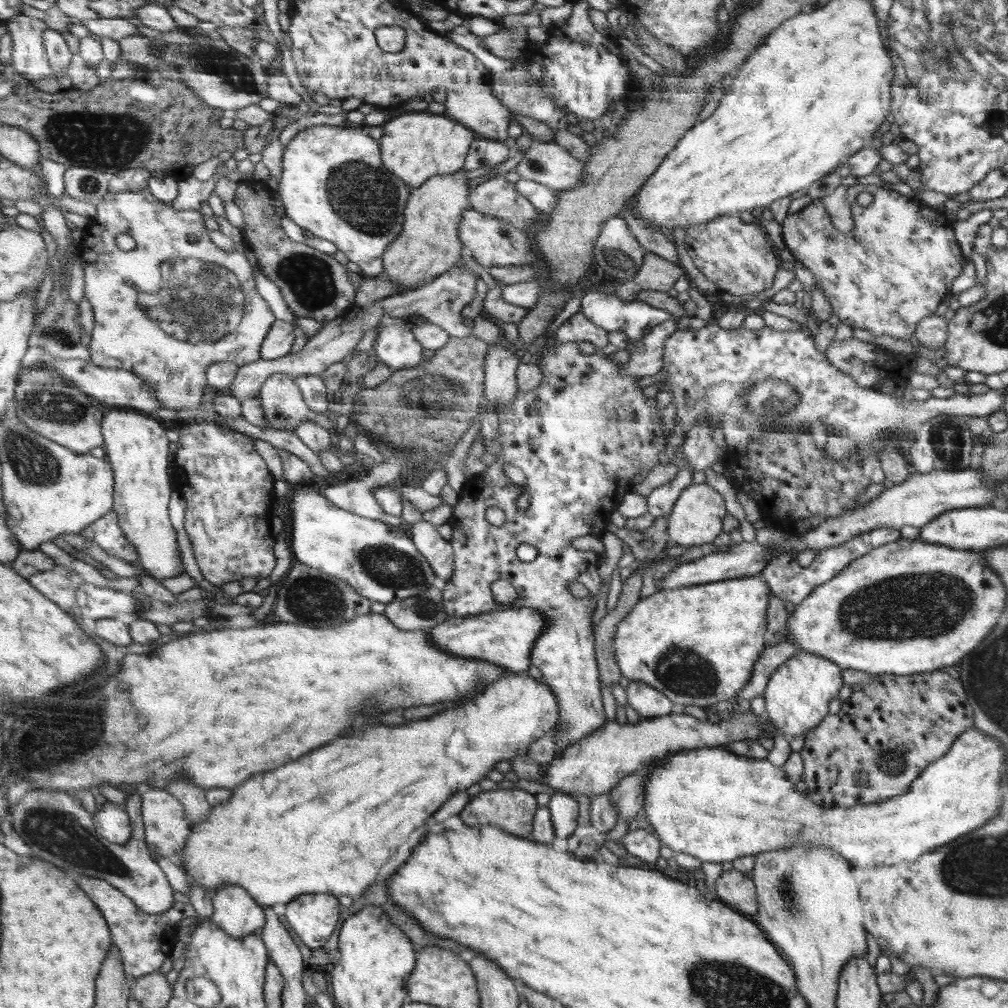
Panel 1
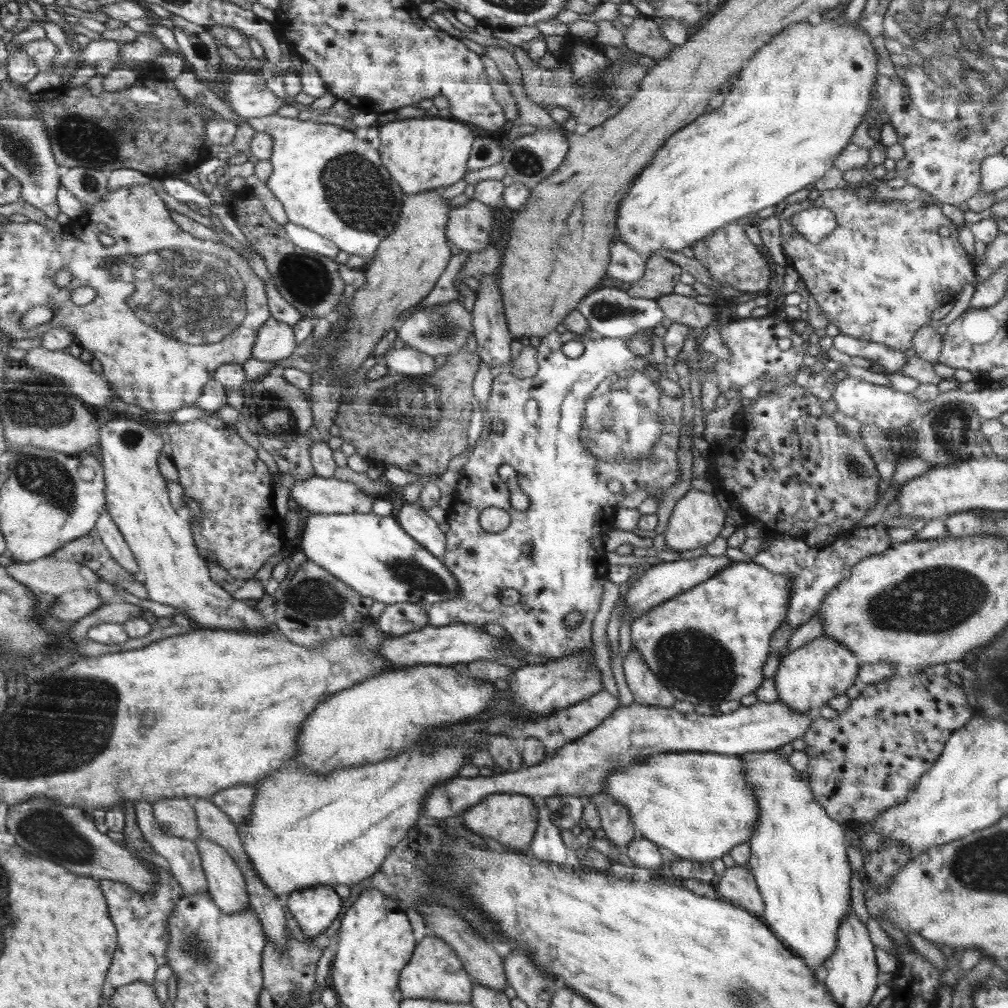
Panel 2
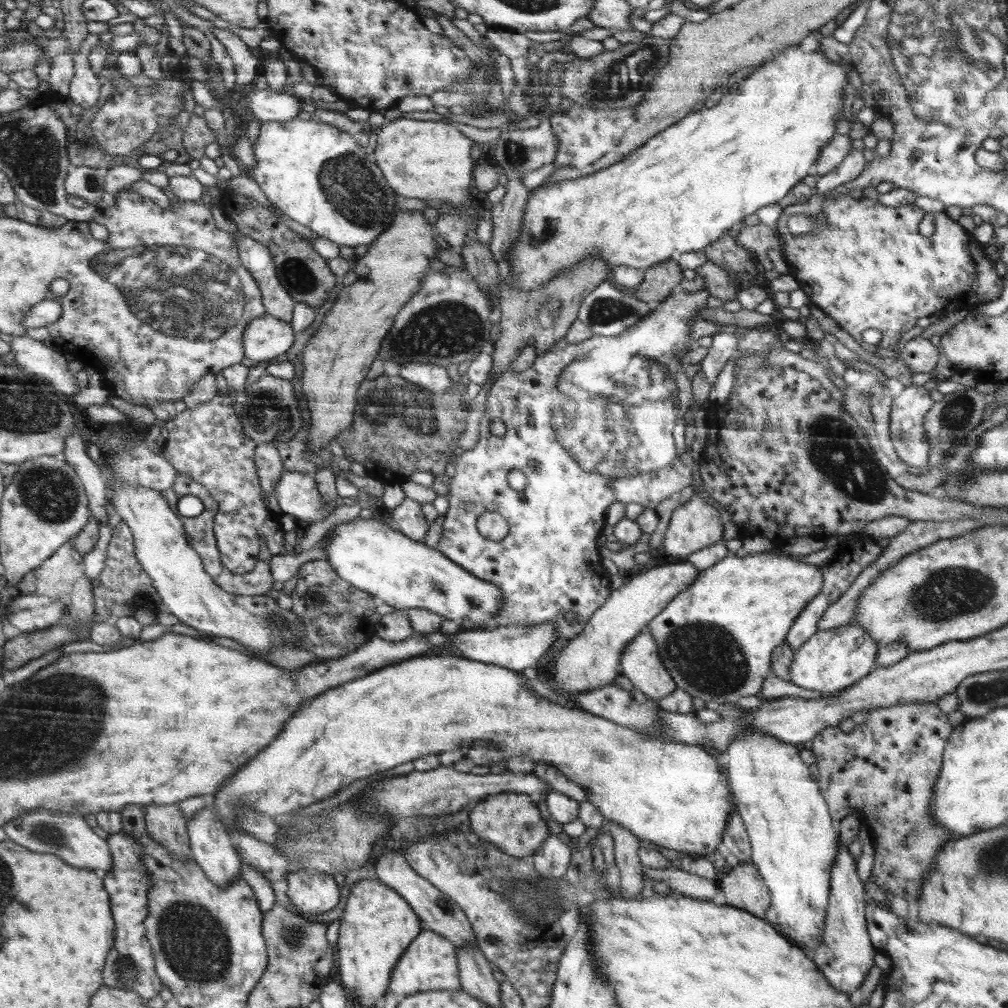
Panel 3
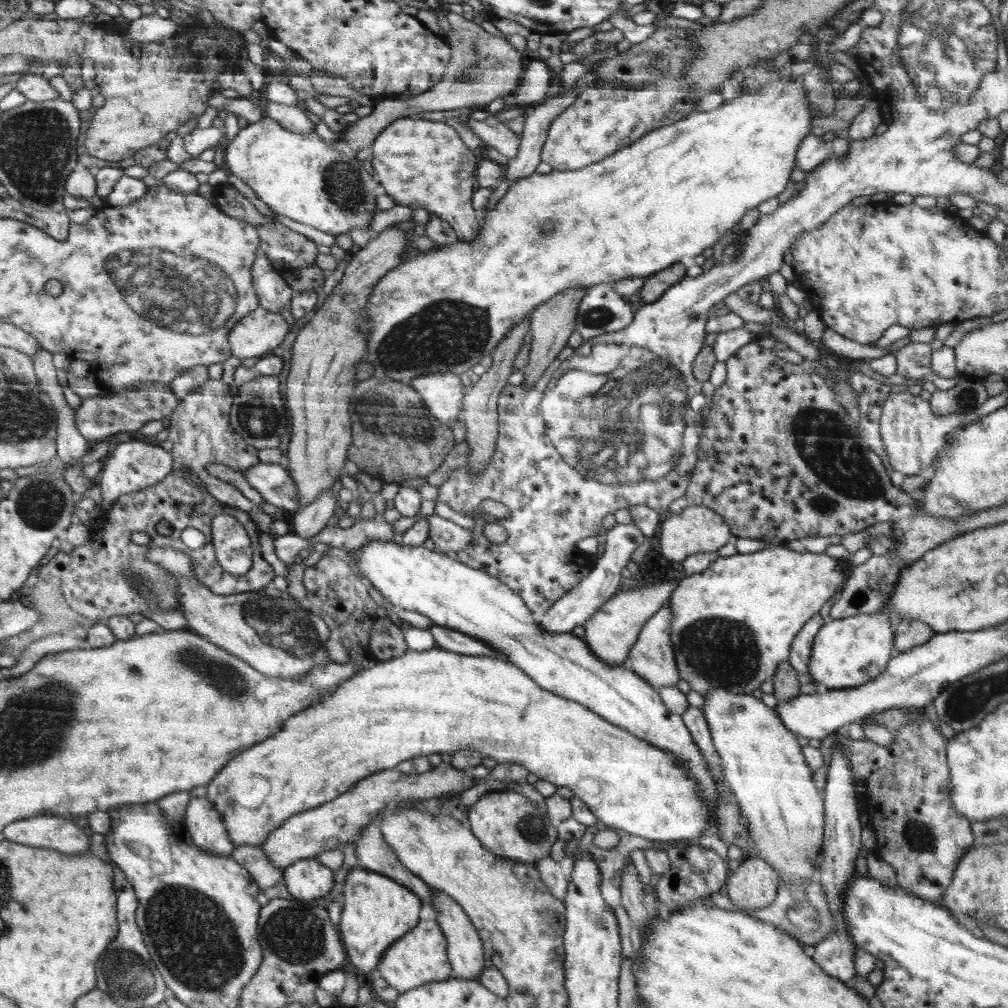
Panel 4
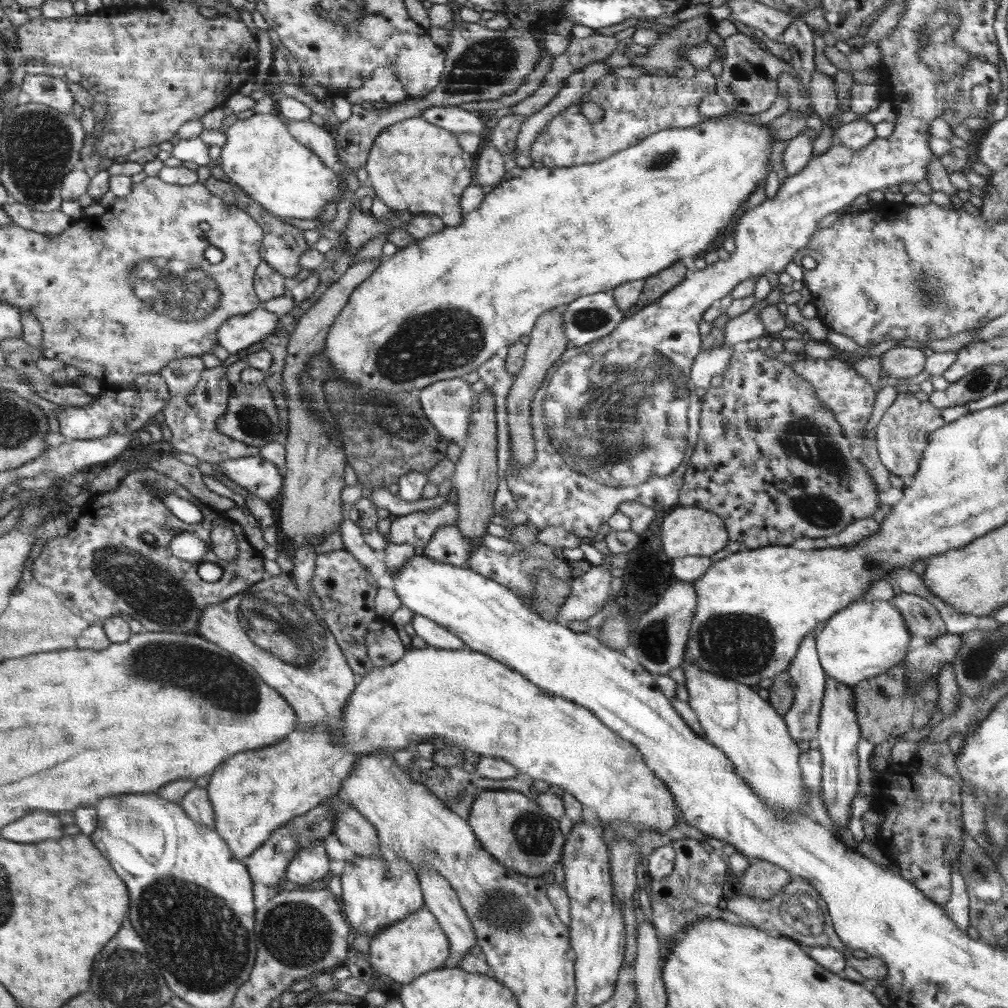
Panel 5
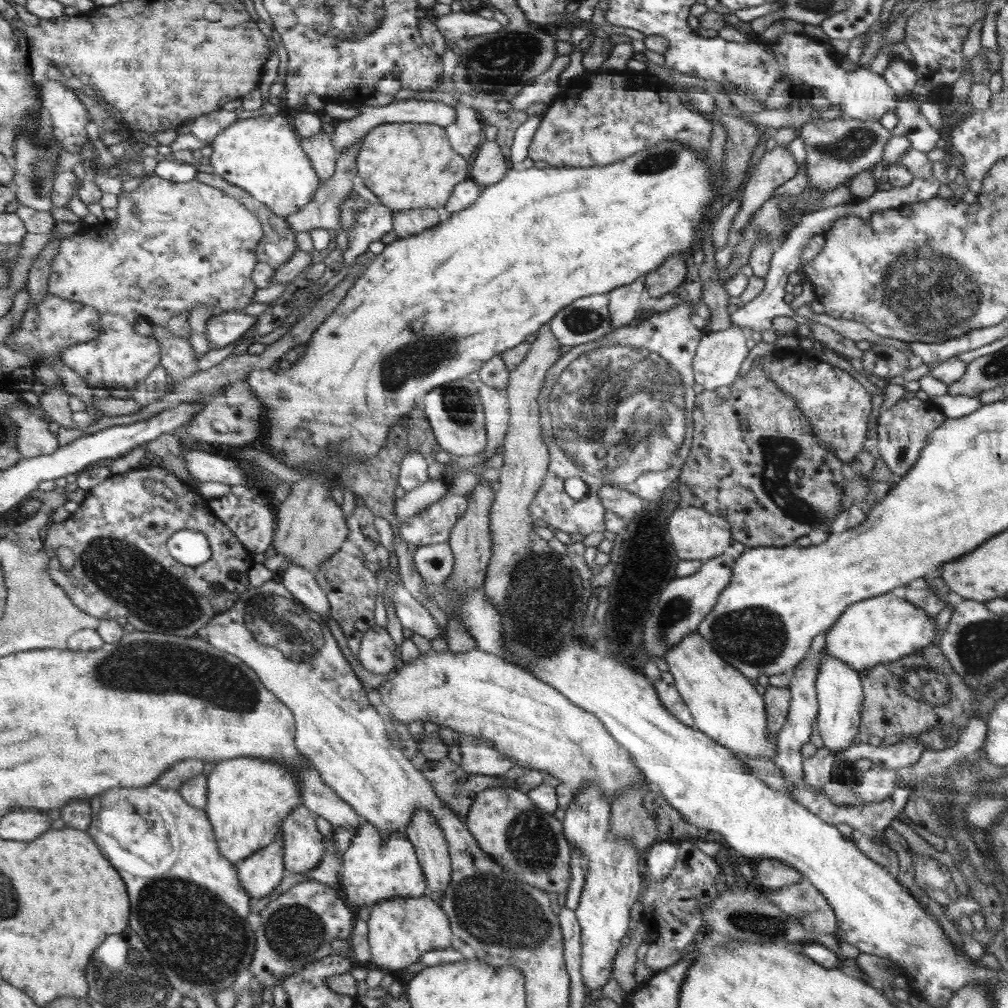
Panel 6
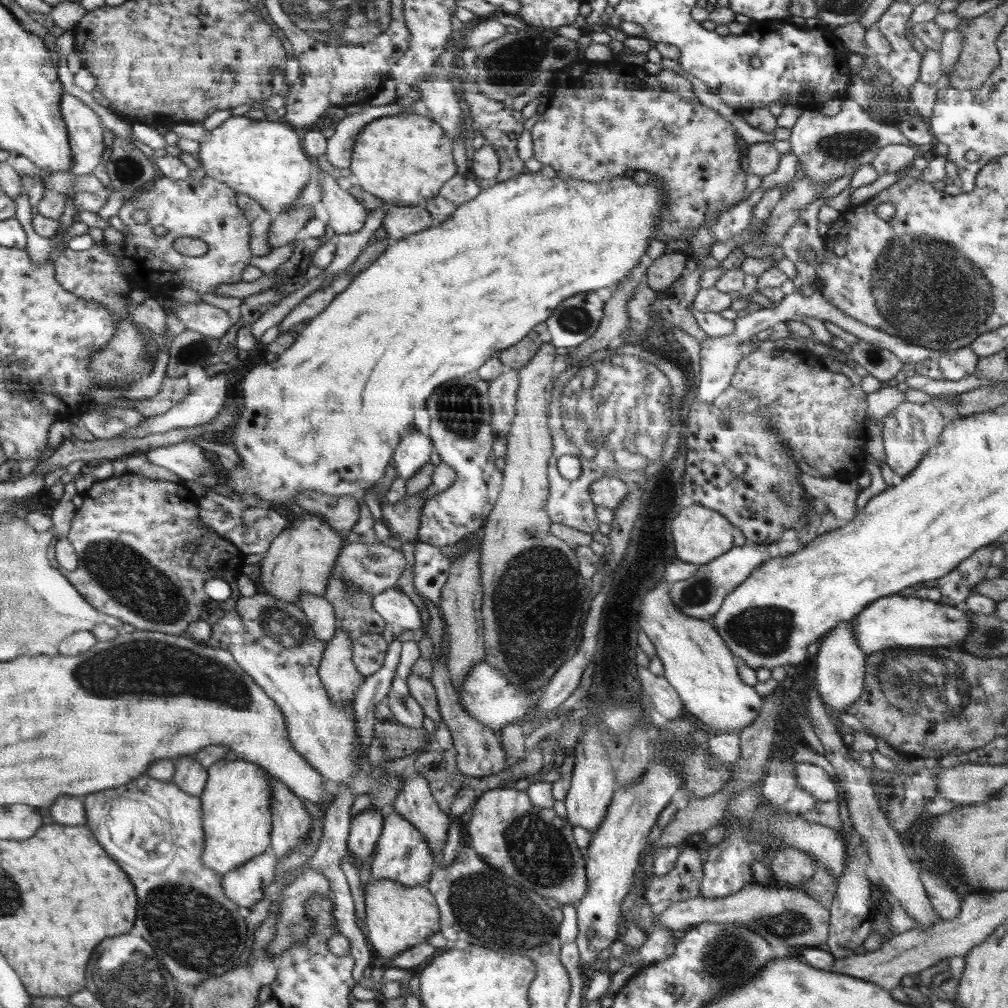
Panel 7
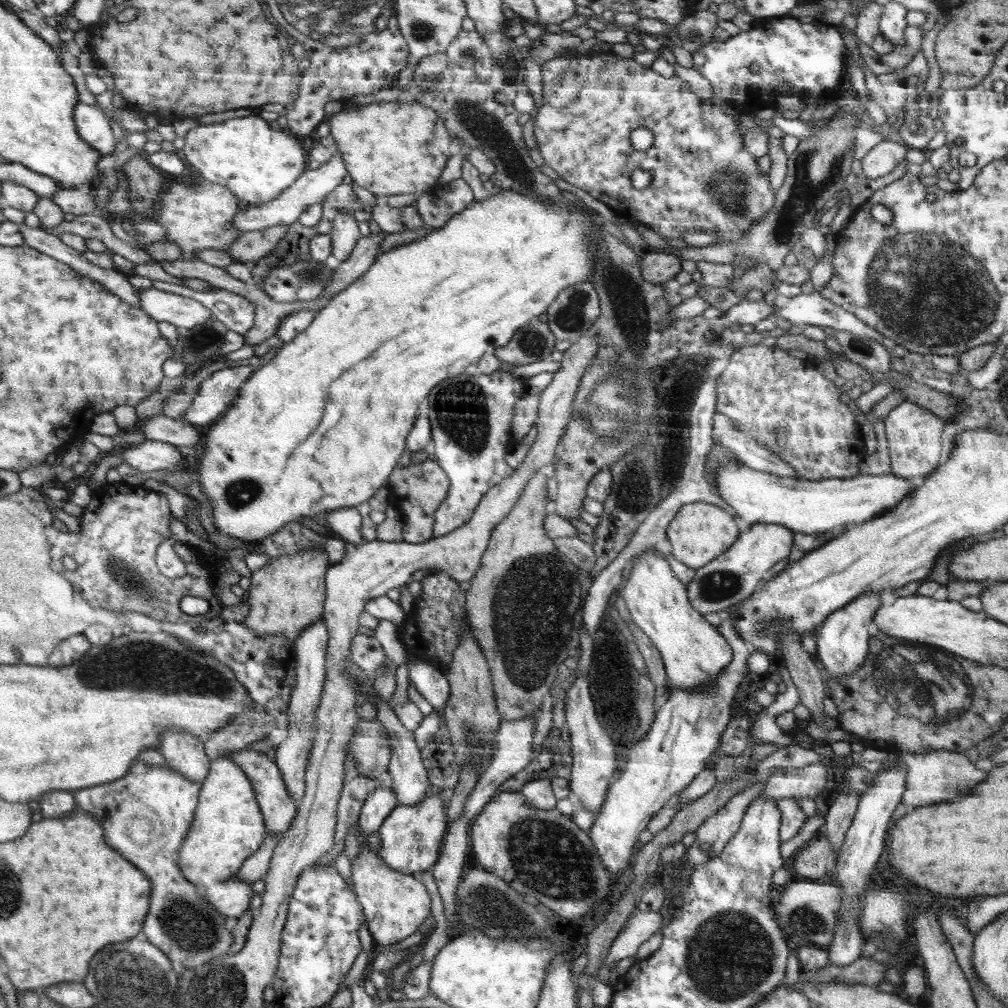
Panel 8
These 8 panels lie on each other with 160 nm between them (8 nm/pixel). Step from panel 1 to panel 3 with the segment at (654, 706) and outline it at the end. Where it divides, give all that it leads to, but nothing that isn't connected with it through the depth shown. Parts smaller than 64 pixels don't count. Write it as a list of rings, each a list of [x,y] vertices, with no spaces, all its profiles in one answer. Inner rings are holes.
[[[646,628],[642,631],[624,649],[619,664],[620,674],[627,676],[636,690],[648,698],[660,701],[675,692],[675,679],[663,665],[659,645],[653,634]]]

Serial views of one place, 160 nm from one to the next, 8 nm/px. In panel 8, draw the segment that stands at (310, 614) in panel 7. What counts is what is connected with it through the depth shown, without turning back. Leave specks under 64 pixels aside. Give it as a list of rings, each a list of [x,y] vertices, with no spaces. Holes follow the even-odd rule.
[[[324,618],[312,623],[308,629],[303,630],[295,642],[296,671],[298,686],[294,690],[290,702],[290,728],[286,740],[275,748],[274,762],[280,770],[282,781],[288,795],[297,803],[301,802],[306,792],[307,762],[310,760],[310,752],[314,747],[315,716],[319,710],[320,697],[323,694],[324,681],[327,678],[327,644],[330,640],[330,632],[327,630],[327,622]]]

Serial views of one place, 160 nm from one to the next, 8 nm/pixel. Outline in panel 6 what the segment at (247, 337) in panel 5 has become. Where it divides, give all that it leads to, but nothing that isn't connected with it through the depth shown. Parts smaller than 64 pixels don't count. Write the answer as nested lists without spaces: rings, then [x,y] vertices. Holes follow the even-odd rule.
[[[238,311],[216,312],[206,322],[206,336],[218,347],[236,341],[257,321],[257,316]]]

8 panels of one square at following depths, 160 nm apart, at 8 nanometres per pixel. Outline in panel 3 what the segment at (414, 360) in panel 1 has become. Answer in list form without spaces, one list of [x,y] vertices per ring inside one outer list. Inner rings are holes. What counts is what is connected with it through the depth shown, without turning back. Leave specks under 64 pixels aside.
[[[404,364],[399,367],[399,375],[431,394],[444,394],[454,383],[444,366],[434,364]]]

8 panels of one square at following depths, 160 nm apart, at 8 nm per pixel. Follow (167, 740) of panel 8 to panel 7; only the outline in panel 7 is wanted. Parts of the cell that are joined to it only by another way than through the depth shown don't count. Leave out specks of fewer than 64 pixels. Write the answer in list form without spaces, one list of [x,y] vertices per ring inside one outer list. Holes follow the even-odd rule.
[[[192,755],[176,757],[175,771],[171,780],[184,792],[199,796],[207,781],[207,769],[194,760]]]

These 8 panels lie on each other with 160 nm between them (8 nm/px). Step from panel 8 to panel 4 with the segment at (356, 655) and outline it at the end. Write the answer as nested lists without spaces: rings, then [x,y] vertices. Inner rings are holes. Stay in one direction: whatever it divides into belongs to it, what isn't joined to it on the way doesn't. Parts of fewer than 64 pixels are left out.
[[[389,617],[378,618],[370,638],[370,649],[377,662],[402,656],[407,650],[404,630],[397,628]]]

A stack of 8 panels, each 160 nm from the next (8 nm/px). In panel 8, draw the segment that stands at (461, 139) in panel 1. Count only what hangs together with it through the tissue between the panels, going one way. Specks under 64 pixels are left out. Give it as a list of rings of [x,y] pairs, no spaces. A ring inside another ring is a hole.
[[[399,101],[370,103],[357,110],[347,111],[344,107],[340,112],[329,115],[330,134],[336,141],[336,150],[341,154],[347,173],[353,182],[375,195],[390,196],[391,194],[410,194],[434,188],[440,178],[446,160],[450,158],[450,136],[444,128],[443,119],[432,107],[423,104],[409,104]]]

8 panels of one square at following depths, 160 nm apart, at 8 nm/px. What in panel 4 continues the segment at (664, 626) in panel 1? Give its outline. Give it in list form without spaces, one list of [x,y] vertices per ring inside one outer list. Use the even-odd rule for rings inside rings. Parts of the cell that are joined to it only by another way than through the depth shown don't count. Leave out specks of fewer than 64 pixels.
[[[780,545],[752,554],[720,557],[704,572],[682,579],[668,602],[674,616],[671,641],[678,661],[679,678],[686,680],[691,690],[702,696],[720,686],[734,694],[759,695],[760,686],[774,678],[779,665],[789,660],[791,646],[803,626],[845,586],[844,570],[838,568],[844,566],[825,553],[798,554]],[[724,628],[736,628],[736,636]]]

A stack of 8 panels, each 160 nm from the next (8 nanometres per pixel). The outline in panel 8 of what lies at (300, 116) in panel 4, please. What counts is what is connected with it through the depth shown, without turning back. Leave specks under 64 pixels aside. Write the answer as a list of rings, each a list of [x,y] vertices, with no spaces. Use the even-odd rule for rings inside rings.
[[[339,212],[333,220],[332,229],[328,235],[331,238],[332,250],[325,263],[335,269],[339,264],[348,260],[361,237],[358,221],[347,212]]]

